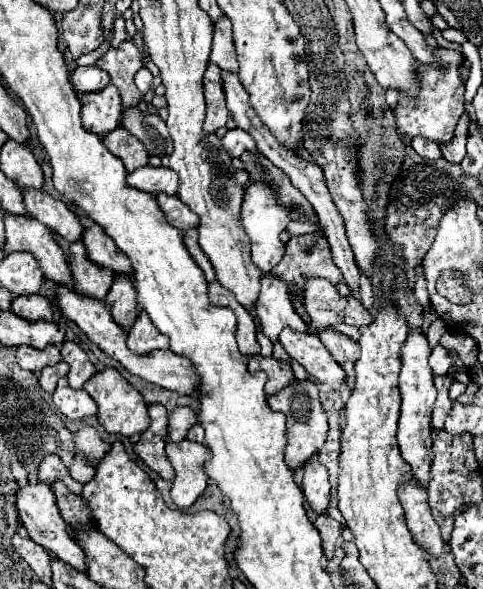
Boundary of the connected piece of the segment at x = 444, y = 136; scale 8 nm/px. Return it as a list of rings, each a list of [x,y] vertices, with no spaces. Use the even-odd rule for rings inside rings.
[[[434,47],[434,51],[438,53],[438,61],[442,61],[442,71],[426,69],[426,65],[418,65],[418,61],[416,61],[420,93],[416,97],[408,97],[406,93],[400,91],[400,95],[398,95],[394,119],[396,119],[396,131],[402,141],[412,141],[414,137],[424,137],[438,145],[446,145],[452,141],[456,123],[458,123],[460,115],[464,113],[464,81],[460,75],[464,57],[460,51],[452,51],[452,49]]]

